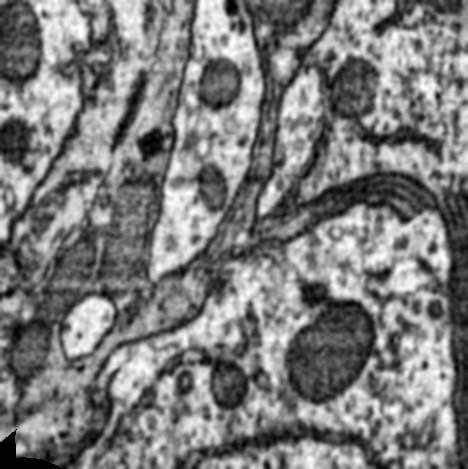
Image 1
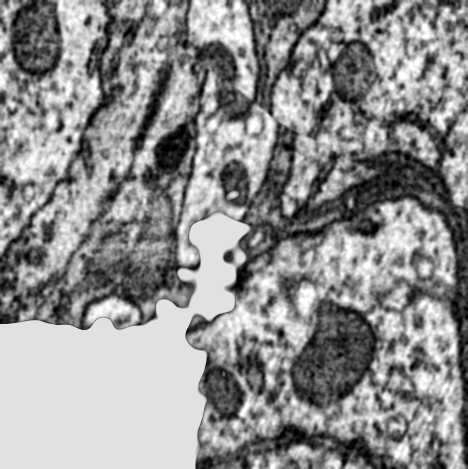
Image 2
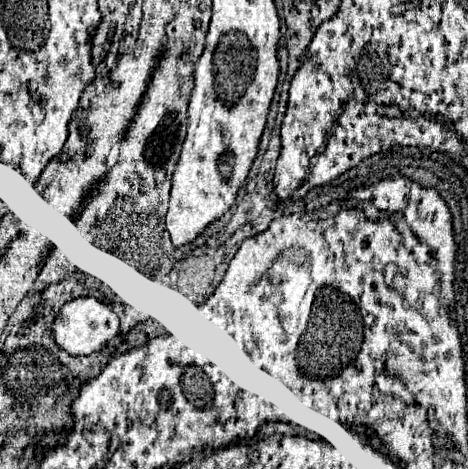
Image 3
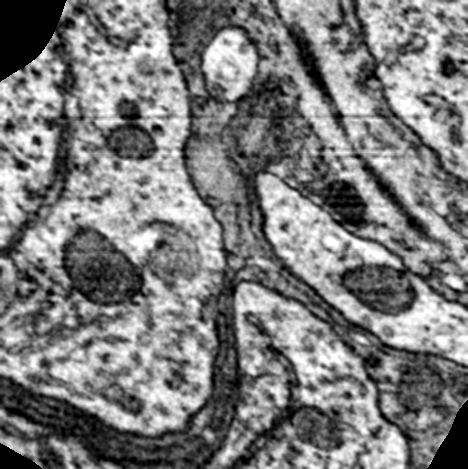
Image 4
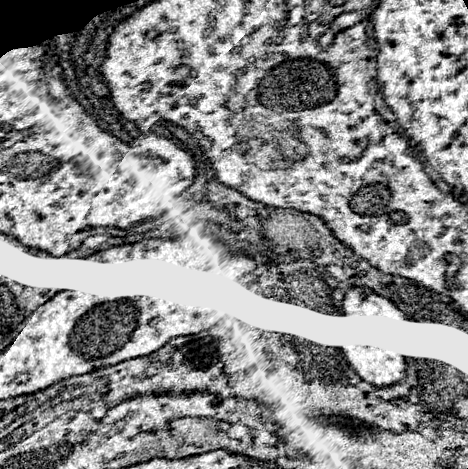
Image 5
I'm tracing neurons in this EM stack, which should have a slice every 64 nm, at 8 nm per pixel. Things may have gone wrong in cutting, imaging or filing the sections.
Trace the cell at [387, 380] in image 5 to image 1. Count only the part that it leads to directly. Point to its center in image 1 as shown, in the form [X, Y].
[83, 329]

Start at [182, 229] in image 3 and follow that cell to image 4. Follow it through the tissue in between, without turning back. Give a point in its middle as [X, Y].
[366, 283]

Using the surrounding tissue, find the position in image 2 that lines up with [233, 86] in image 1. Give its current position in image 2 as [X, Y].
[232, 71]

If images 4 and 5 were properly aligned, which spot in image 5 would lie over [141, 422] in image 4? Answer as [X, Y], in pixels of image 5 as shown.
[142, 36]

